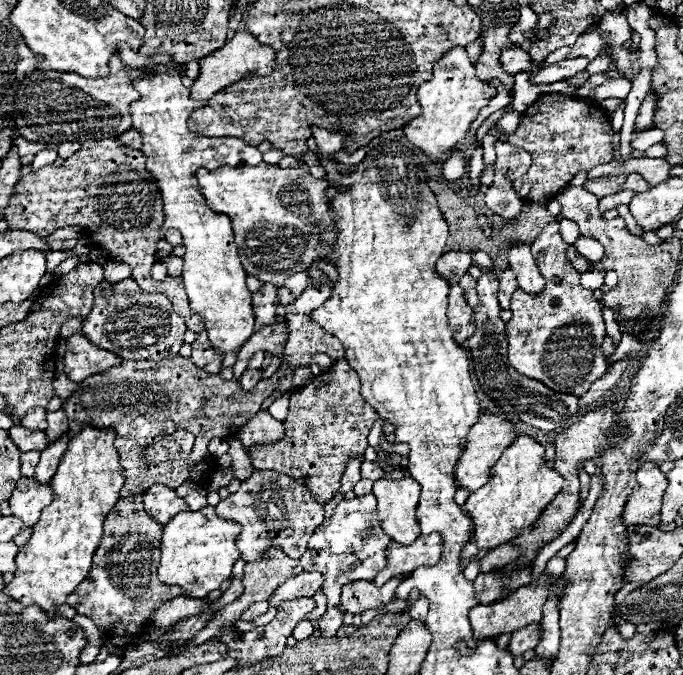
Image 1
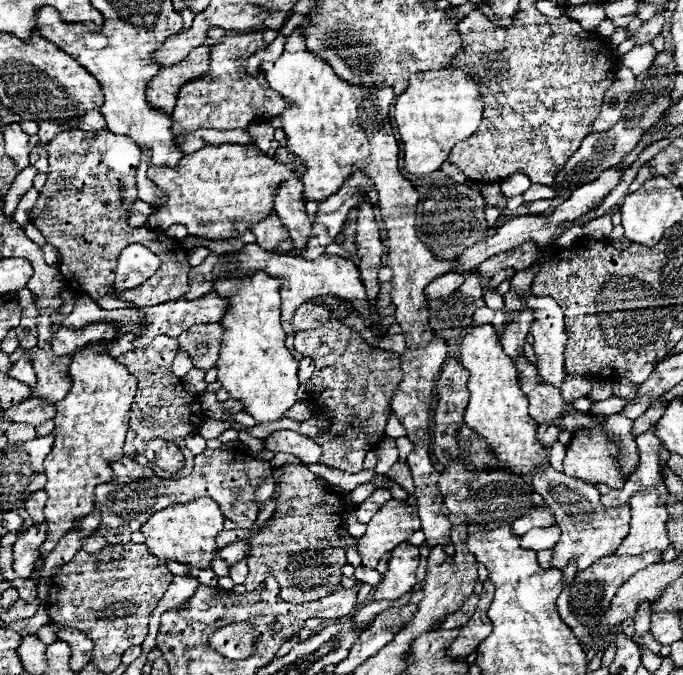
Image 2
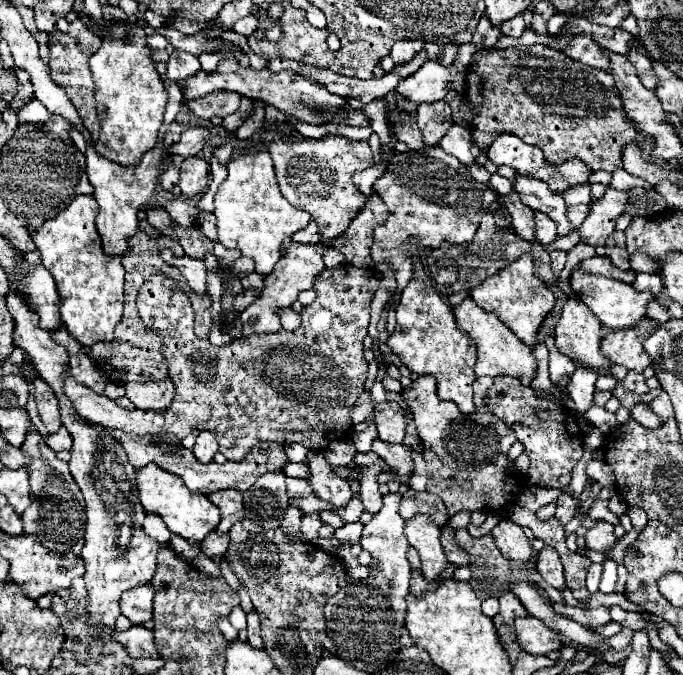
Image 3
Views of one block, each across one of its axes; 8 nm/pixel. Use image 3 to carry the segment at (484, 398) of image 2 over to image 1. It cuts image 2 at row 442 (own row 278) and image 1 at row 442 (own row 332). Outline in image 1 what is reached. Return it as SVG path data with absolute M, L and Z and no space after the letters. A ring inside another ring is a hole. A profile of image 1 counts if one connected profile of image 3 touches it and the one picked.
M520 434L516 444L512 444L496 466L492 468L492 478L480 490L472 492L464 504L464 510L474 520L474 542L482 550L494 550L510 540L518 538L526 528L532 526L552 502L552 498L562 490L564 478L544 464L544 446L530 436Z

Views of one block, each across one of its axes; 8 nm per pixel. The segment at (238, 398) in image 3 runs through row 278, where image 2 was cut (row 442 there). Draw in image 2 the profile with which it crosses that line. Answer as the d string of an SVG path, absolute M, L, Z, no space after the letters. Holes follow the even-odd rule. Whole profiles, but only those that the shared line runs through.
M328 318L328 322L322 328L308 330L308 332L298 332L294 336L294 350L300 352L306 358L312 358L316 364L316 370L310 378L310 394L308 394L308 404L312 408L312 418L328 418L332 424L314 438L316 444L322 448L320 464L342 470L344 474L358 474L362 470L364 456L368 450L372 450L382 438L384 438L384 428L388 422L390 414L390 398L400 384L400 356L392 354L388 350L374 350L358 332L352 328L344 326L336 318ZM160 438L150 440L146 444L144 454L152 464L160 466L162 470L166 470L170 474L176 474L184 466L184 456L182 456L180 448L168 440L160 440Z

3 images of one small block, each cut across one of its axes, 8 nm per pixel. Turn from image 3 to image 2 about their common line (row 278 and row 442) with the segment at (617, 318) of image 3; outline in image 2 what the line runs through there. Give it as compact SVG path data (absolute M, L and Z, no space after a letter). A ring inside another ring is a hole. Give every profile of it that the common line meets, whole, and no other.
M596 426L596 428L590 428L586 432L576 432L572 442L568 444L568 450L566 450L564 474L572 476L572 478L580 478L582 482L588 482L588 484L624 486L624 482L628 480L628 474L618 470L618 466L616 466L618 456L620 456L620 446L606 436L604 428Z

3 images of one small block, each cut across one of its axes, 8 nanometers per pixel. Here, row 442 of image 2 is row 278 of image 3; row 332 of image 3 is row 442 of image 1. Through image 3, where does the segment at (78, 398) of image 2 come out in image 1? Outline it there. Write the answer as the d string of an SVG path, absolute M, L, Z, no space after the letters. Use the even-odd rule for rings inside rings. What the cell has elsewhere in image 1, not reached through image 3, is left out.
M86 426L70 440L68 452L50 482L54 500L42 510L40 520L32 528L30 540L20 548L20 554L16 556L18 570L14 572L14 580L4 588L6 596L24 606L40 606L50 618L56 616L56 606L62 606L68 594L72 594L72 590L76 590L76 586L88 576L92 556L102 538L106 514L120 498L124 476L118 460L114 432L110 430Z

